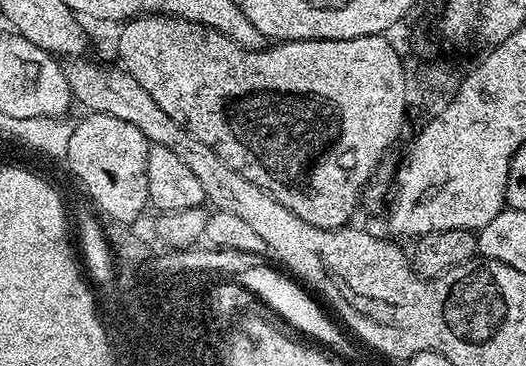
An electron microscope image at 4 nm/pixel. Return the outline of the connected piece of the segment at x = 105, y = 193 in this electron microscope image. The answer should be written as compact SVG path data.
M94 112L86 116L74 123L66 165L71 166L76 180L87 189L100 215L108 214L113 221L124 224L138 223L143 209L149 206L148 140L133 124L117 120L117 116Z

